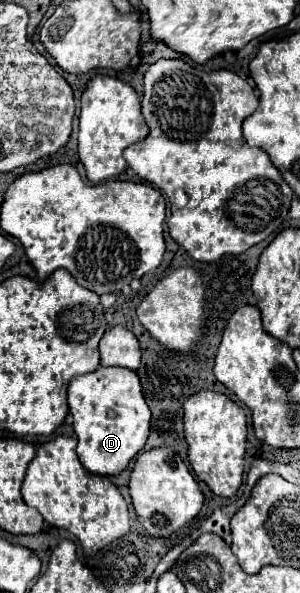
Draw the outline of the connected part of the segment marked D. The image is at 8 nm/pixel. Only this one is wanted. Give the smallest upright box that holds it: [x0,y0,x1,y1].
[68,365,150,475]

